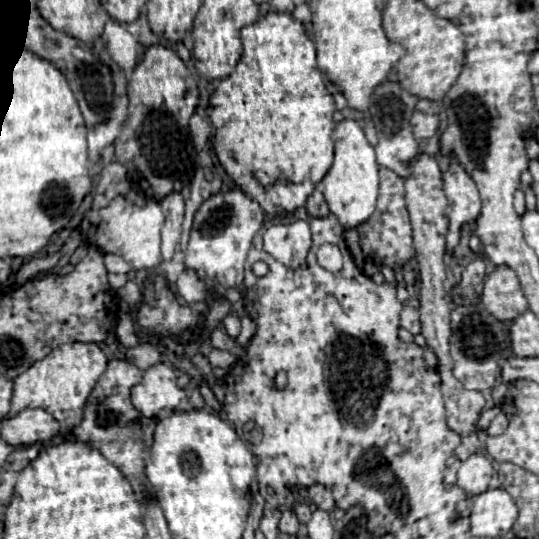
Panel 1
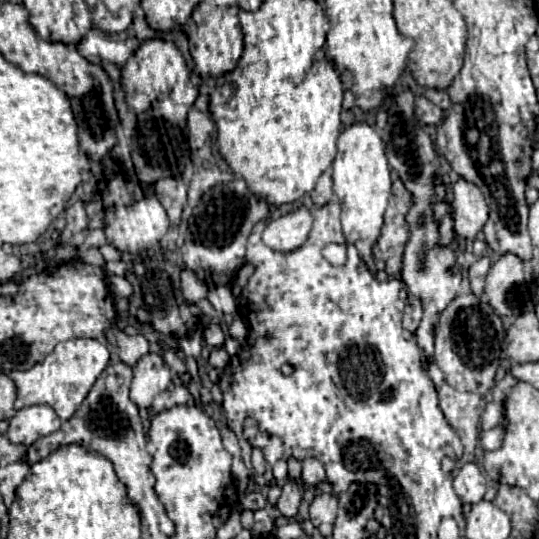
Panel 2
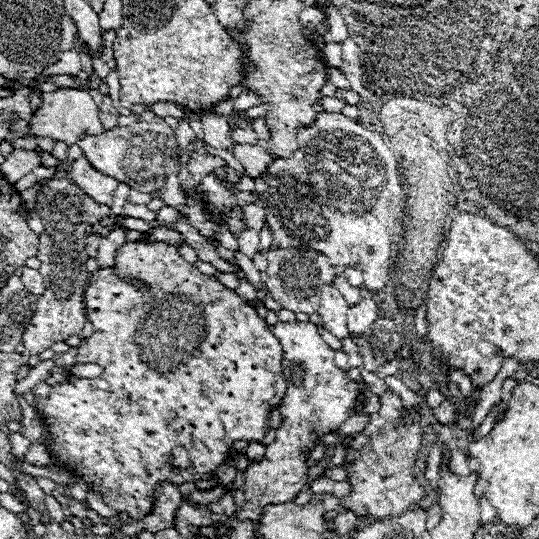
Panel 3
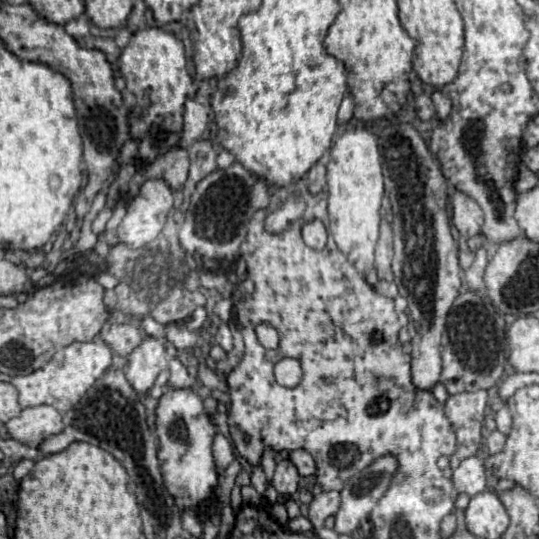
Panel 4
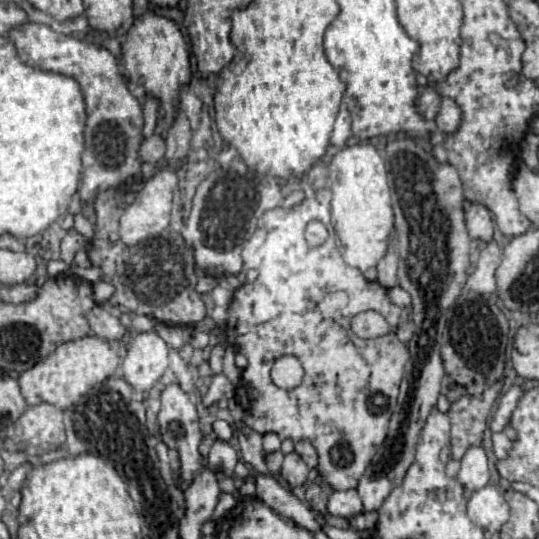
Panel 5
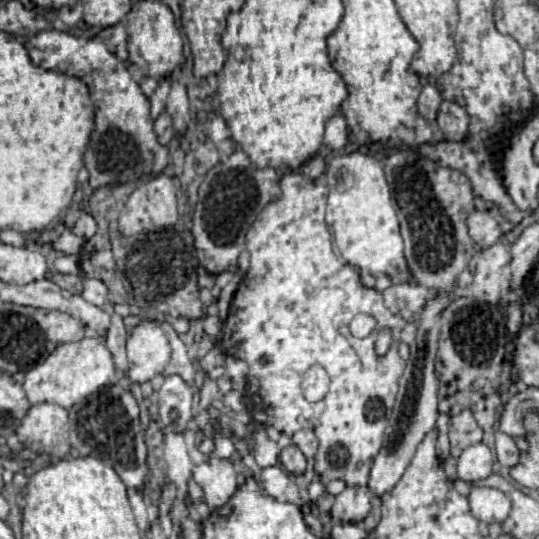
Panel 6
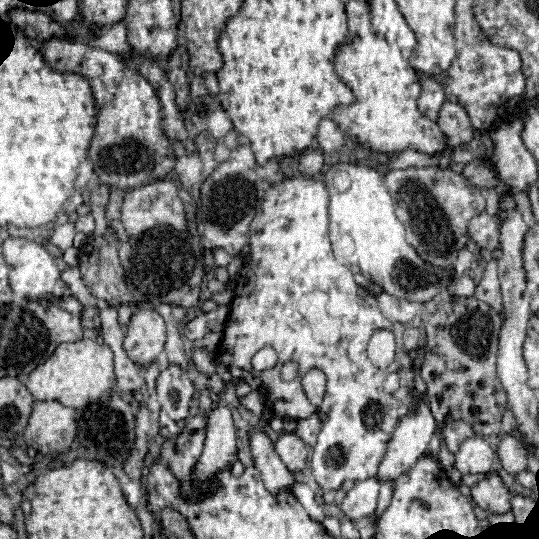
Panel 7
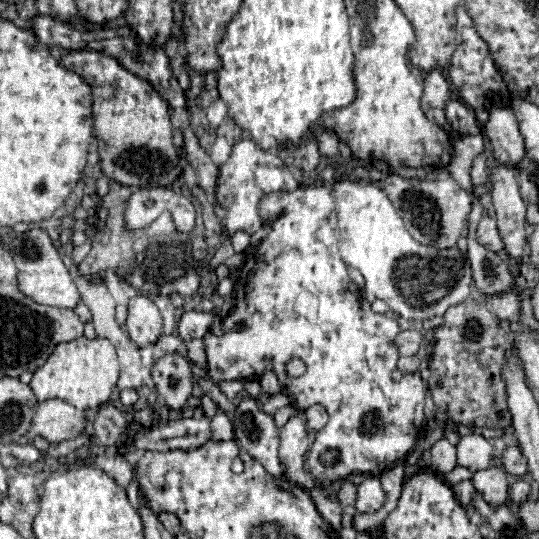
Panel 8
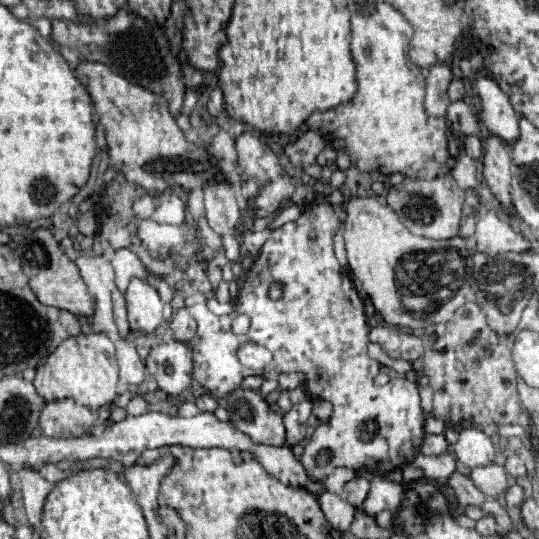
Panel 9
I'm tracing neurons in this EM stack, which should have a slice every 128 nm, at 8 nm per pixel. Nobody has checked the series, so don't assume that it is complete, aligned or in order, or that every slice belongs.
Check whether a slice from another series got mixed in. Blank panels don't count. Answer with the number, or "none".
3

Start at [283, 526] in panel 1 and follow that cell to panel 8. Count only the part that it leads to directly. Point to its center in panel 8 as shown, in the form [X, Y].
[295, 442]

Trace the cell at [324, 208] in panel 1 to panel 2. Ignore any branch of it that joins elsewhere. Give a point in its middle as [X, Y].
[322, 193]

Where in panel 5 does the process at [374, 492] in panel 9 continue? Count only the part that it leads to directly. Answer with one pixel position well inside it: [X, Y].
[347, 504]

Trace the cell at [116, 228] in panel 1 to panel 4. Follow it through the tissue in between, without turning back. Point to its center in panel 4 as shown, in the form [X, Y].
[145, 218]

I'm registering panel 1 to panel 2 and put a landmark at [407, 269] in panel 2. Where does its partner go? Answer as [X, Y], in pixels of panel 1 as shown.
[403, 272]

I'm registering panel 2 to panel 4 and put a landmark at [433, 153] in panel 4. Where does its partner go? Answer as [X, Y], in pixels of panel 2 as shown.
[440, 154]

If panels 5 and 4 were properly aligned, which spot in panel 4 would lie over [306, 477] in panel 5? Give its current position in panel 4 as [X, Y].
[300, 476]

